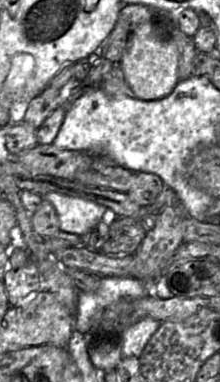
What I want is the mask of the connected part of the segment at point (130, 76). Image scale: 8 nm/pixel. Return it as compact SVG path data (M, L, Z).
M149 21L138 25L131 34L120 68L134 96L152 101L168 96L178 84L178 61L176 45L167 37L159 35L154 23Z

